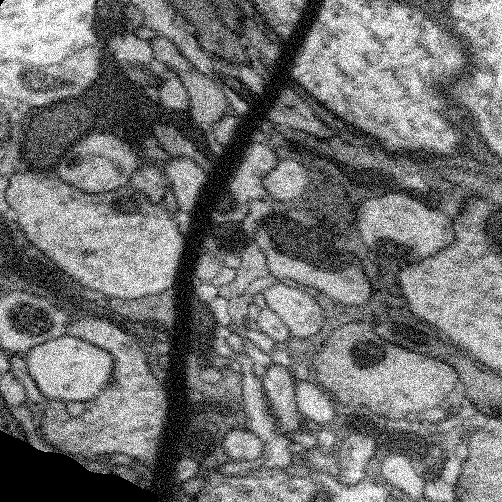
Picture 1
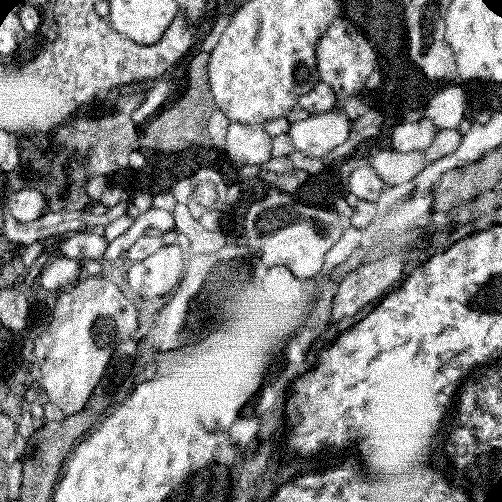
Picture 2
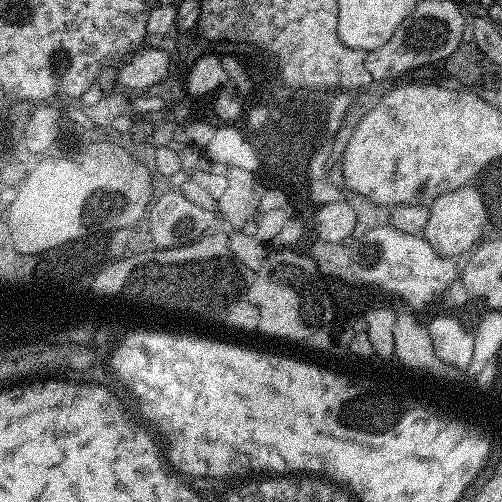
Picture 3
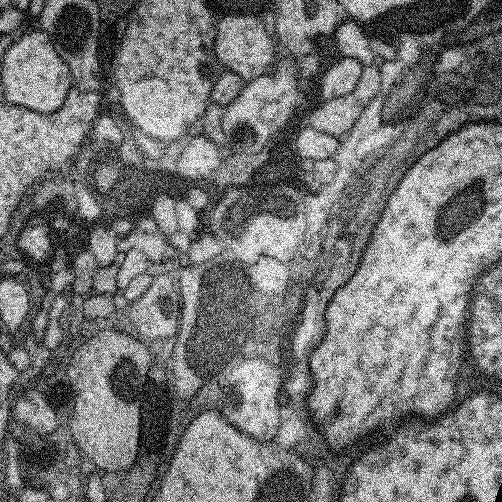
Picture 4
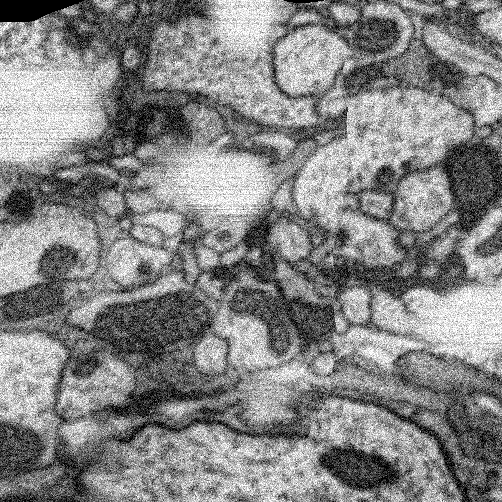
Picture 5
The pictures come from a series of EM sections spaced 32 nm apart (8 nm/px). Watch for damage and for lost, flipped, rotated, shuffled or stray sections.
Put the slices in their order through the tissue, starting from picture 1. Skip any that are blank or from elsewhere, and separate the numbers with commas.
1, 2, 5, 4, 3

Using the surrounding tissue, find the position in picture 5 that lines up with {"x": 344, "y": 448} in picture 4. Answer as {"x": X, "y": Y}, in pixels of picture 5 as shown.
{"x": 77, "y": 487}

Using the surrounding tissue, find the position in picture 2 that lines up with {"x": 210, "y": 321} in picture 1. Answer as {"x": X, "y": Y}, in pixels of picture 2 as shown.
{"x": 153, "y": 191}

